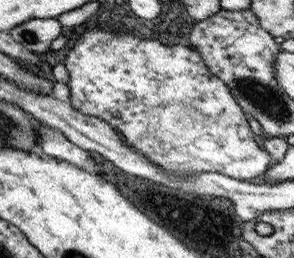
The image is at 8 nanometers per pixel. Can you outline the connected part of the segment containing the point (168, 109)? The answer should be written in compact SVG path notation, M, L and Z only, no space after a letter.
M97 25L78 35L79 39L64 58L68 73L69 102L82 115L109 124L122 141L135 153L171 175L220 173L234 180L247 180L263 175L275 160L255 144L253 133L221 79L211 75L203 59L183 45L166 47L159 41L145 41L133 35L114 33L105 25Z

